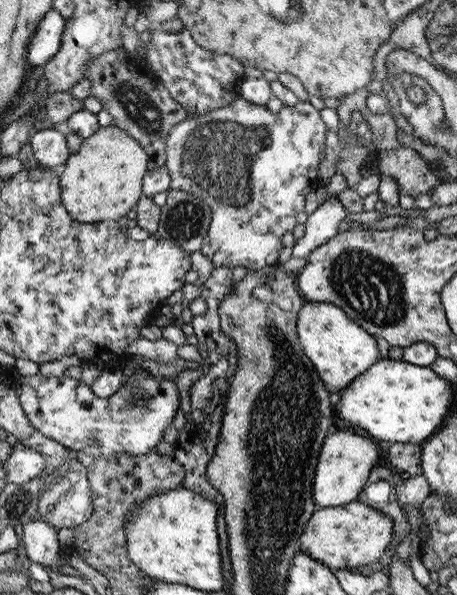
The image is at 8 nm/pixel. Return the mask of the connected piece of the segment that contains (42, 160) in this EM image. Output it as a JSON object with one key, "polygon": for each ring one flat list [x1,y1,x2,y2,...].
{"polygon":[[54,127,35,130,29,141,33,156,42,168,54,170,54,166,69,160,66,134,62,130,54,130]]}

